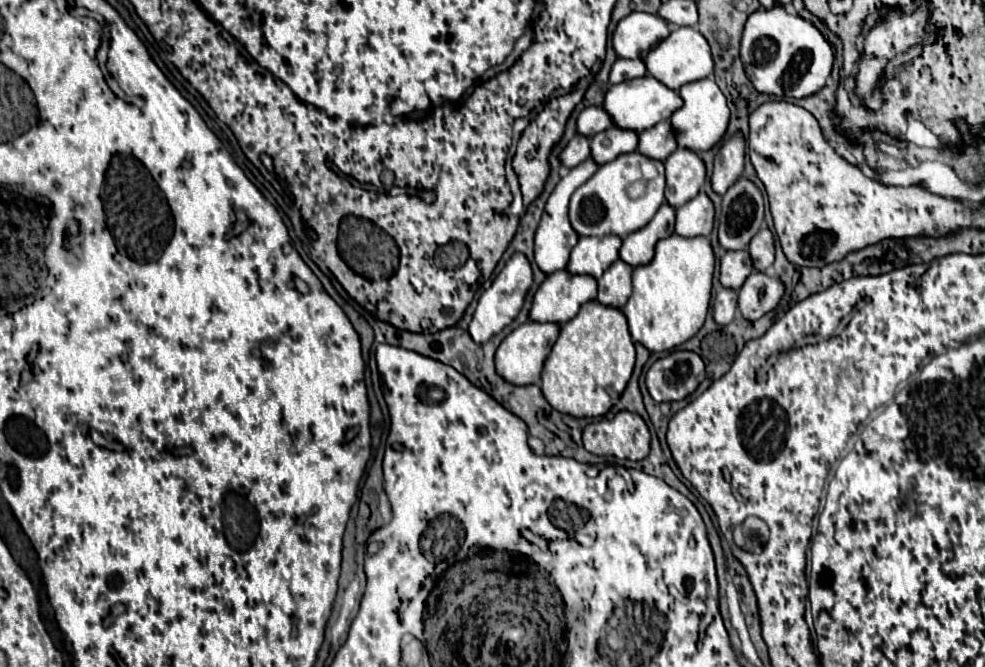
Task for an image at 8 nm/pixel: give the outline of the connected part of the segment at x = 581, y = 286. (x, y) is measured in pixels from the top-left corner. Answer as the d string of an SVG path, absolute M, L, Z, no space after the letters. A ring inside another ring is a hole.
M558 270L548 274L538 288L530 310L530 320L564 324L572 320L580 306L588 300L596 300L596 280L586 274Z

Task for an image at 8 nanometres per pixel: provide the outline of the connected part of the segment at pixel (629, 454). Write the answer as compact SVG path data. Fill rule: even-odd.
M622 410L612 420L588 424L584 448L596 456L642 460L650 452L650 432L638 414Z

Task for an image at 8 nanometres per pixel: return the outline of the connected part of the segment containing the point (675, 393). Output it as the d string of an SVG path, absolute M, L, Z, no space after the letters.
M674 350L650 366L646 388L656 402L672 402L692 394L704 378L704 362L696 352Z

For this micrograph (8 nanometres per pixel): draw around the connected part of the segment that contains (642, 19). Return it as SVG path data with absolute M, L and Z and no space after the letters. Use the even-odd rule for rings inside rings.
M634 12L618 22L614 32L614 50L622 58L644 58L668 34L668 22L662 16Z

